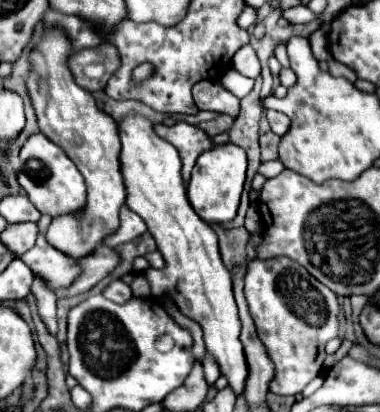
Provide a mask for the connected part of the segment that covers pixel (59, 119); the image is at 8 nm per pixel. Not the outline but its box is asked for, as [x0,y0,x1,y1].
[26,29,126,259]

